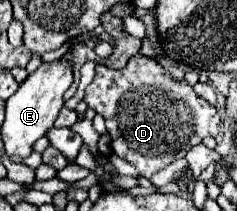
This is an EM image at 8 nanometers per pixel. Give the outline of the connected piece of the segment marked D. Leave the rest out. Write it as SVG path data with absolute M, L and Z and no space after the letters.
M135 55L119 71L99 63L83 101L103 115L107 133L111 135L111 151L131 163L145 179L151 179L175 159L185 157L205 137L217 137L221 125L221 117L213 105L195 95L191 85L173 79L155 59L145 55Z

